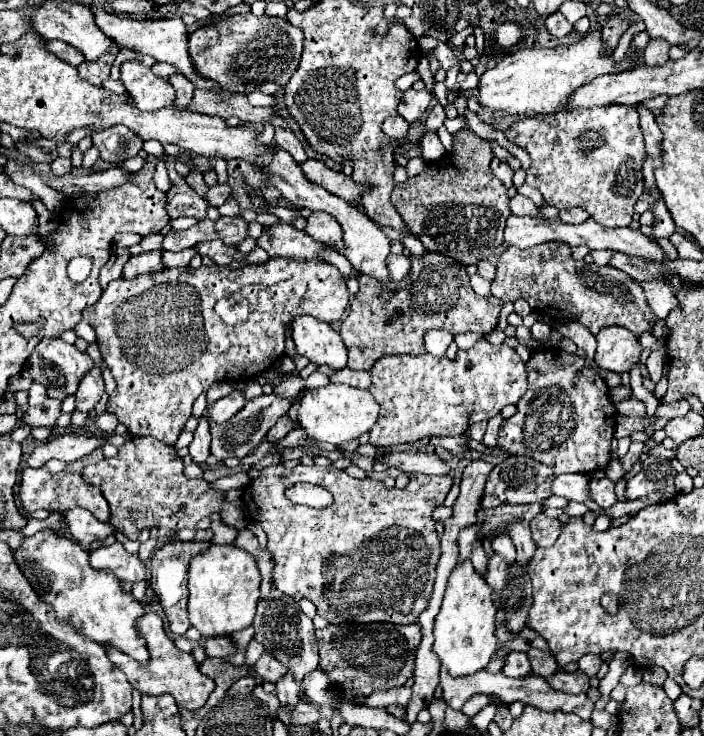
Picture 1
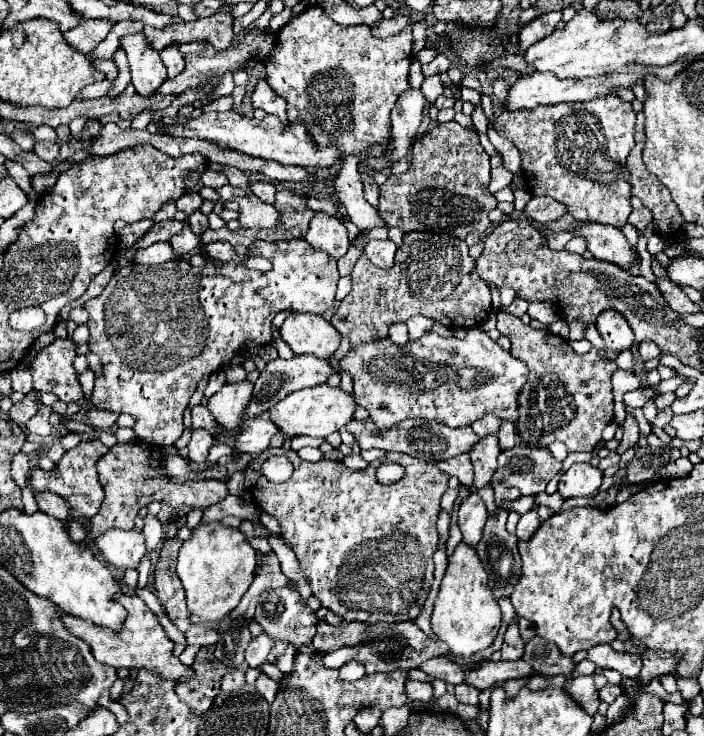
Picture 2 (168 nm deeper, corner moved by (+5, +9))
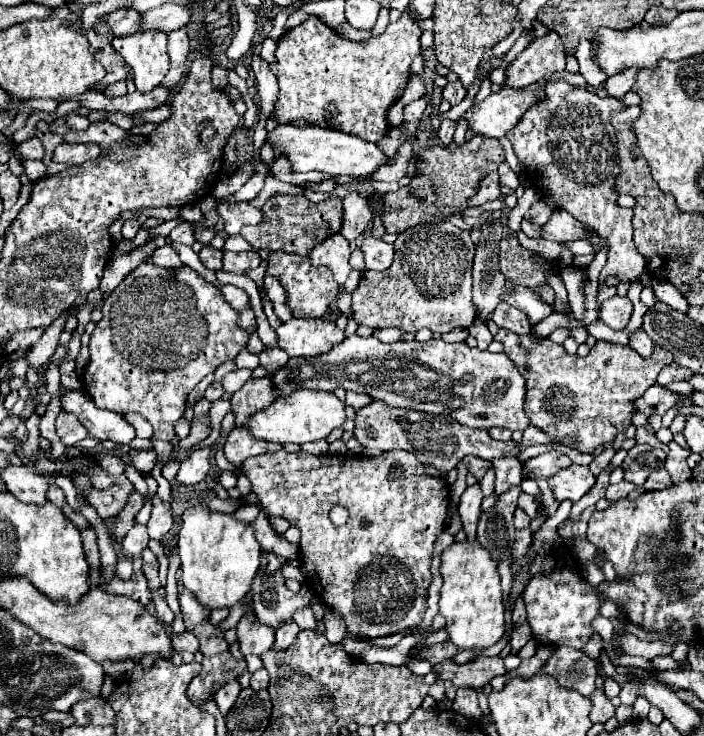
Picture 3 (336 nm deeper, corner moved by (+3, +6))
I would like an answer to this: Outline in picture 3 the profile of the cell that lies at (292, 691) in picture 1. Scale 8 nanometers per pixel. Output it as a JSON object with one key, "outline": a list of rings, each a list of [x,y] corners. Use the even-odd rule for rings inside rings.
{"outline":[[[289,621],[289,625],[281,625],[281,629],[277,629],[277,633],[275,633],[275,645],[273,645],[273,649],[275,649],[275,651],[285,651],[285,649],[289,649],[289,647],[295,643],[299,631],[301,631],[301,629],[297,627],[295,621]]]}

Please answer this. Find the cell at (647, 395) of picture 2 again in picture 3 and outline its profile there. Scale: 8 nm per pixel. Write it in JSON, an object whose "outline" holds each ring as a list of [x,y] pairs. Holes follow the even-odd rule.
{"outline":[[[655,383],[639,399],[635,399],[633,405],[635,405],[637,411],[641,411],[647,417],[651,417],[655,413],[663,415],[667,409],[675,407],[677,401],[679,401],[677,393],[673,393],[673,391],[669,391],[669,389],[665,389],[665,387],[661,387],[661,385]]]}

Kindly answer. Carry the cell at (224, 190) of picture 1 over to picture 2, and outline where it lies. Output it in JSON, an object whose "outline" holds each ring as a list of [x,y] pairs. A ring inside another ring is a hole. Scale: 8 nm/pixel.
{"outline":[[[227,184],[219,188],[219,196],[221,200],[239,202],[239,224],[243,228],[273,228],[279,224],[279,212],[271,204],[261,202],[249,190]]]}

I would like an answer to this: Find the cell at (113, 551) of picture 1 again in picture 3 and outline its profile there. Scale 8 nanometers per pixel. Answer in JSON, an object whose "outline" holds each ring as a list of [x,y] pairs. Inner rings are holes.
{"outline":[[[133,525],[133,529],[125,535],[123,543],[121,543],[121,551],[125,557],[133,559],[135,555],[141,555],[141,551],[147,547],[149,543],[149,535],[147,535],[147,527],[145,525]]]}

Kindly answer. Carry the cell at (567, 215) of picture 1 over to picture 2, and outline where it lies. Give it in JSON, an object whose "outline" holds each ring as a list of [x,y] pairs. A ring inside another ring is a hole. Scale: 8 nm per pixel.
{"outline":[[[533,196],[533,198],[527,202],[527,206],[525,206],[523,212],[527,214],[529,220],[541,222],[541,224],[549,224],[549,222],[561,218],[567,210],[565,210],[563,204],[559,204],[559,202],[551,200],[551,198]]]}

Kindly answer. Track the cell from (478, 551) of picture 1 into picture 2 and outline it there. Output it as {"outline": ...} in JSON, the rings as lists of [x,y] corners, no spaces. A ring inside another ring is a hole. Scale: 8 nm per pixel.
{"outline":[[[471,492],[459,506],[459,528],[463,532],[463,542],[477,546],[481,540],[481,530],[487,520],[487,508],[477,492]]]}

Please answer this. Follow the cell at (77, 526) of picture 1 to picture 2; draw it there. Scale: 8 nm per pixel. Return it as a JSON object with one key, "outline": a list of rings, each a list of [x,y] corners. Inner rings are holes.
{"outline":[[[35,492],[35,502],[39,506],[41,512],[59,518],[59,520],[67,520],[67,516],[71,514],[71,508],[67,506],[67,502],[51,492]]]}

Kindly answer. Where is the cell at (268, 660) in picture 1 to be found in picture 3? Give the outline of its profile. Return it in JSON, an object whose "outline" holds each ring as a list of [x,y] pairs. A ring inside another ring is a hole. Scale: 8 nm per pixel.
{"outline":[[[253,615],[241,617],[237,625],[237,641],[243,655],[263,655],[275,643],[275,629],[261,625]]]}

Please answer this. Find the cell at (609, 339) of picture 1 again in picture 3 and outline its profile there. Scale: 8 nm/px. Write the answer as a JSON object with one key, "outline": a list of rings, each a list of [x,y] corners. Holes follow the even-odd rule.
{"outline":[[[615,295],[607,301],[603,301],[601,305],[601,311],[599,311],[599,319],[611,327],[611,329],[623,329],[627,323],[629,323],[629,317],[633,313],[633,305],[627,297],[621,297],[621,295]]]}

